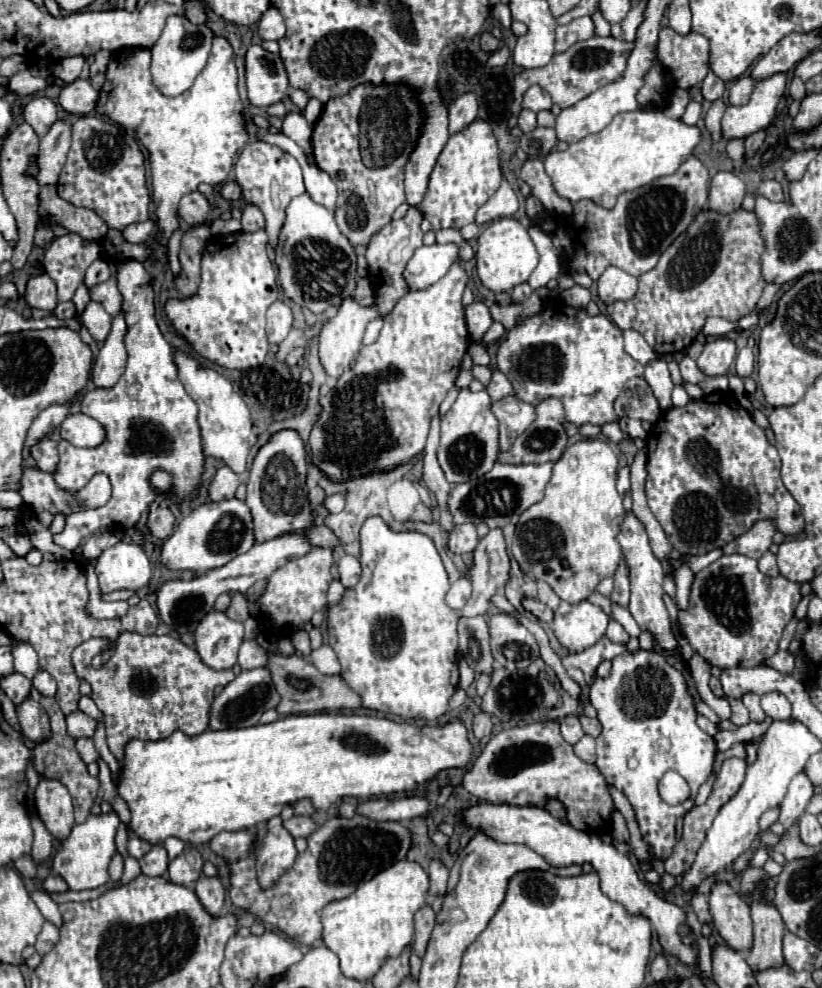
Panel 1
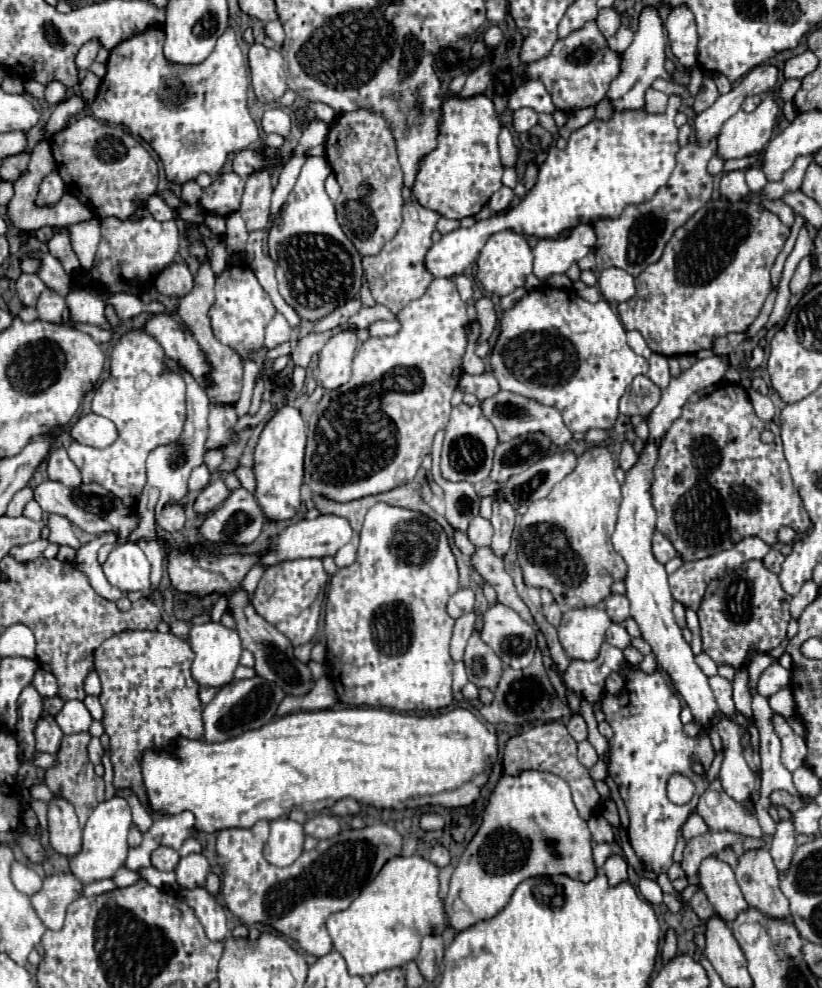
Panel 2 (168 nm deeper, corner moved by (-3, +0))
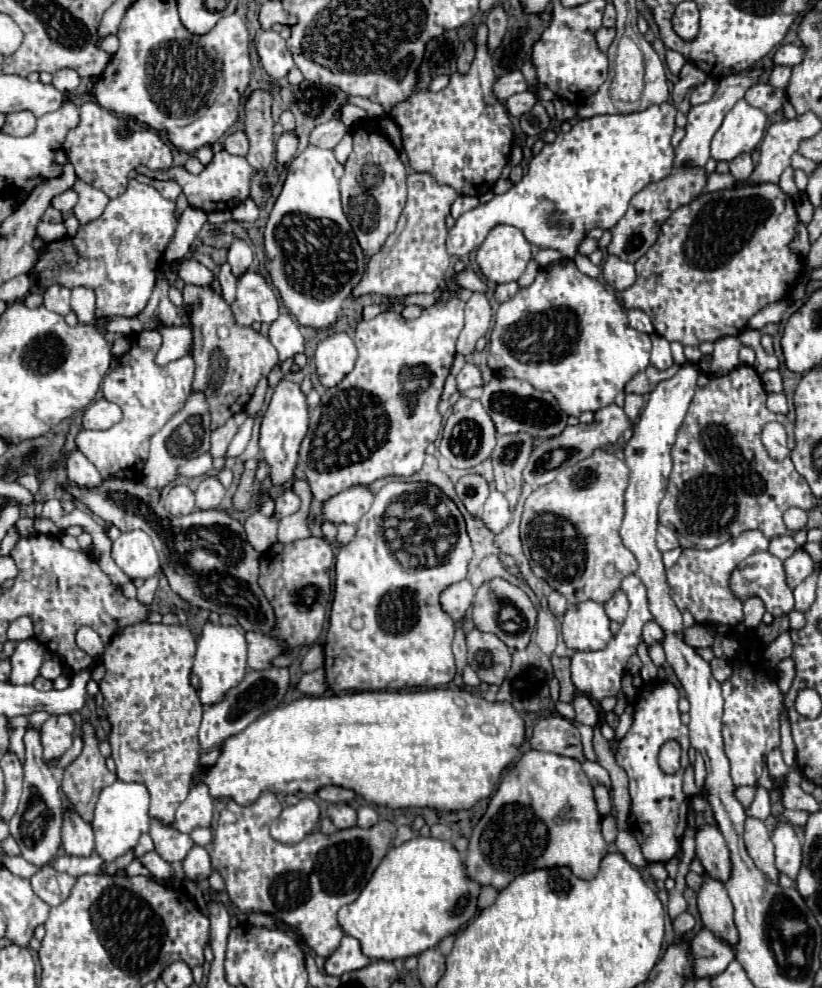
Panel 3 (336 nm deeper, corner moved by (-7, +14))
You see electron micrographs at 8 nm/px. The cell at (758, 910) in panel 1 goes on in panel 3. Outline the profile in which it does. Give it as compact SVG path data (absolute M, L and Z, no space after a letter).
M746 819L746 831L744 831L744 843L748 849L748 855L752 857L754 865L764 873L764 877L778 885L778 875L780 871L776 869L774 863L774 845L770 839L770 833L764 825L764 821L760 819Z

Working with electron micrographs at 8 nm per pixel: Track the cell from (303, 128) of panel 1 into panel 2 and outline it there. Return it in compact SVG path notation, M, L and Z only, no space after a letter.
M308 157L294 189L290 191L286 203L282 205L268 233L268 255L272 257L276 267L280 295L300 315L300 319L306 319L306 321L318 321L330 315L338 305L344 305L346 301L354 299L362 287L362 275L364 275L362 257L352 245L352 241L340 229L336 221L334 201L326 195L326 189L324 189L324 181L330 173L332 173L332 167L326 157Z

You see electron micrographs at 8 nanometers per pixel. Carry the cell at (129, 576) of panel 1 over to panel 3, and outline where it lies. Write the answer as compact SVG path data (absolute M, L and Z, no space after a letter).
M144 531L122 533L112 543L112 559L130 579L148 579L160 567L158 553Z

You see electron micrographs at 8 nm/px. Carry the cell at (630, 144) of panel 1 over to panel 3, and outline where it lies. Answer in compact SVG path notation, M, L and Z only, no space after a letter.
M660 103L660 105L650 105L640 113L594 115L588 119L578 119L578 123L574 123L568 133L558 133L554 143L544 145L540 155L536 155L530 161L530 169L520 183L512 185L506 193L496 195L492 201L478 205L476 209L456 219L456 225L448 231L446 237L448 253L454 257L464 257L482 245L482 241L486 239L492 227L514 225L536 247L556 249L564 257L574 257L580 241L584 239L582 233L586 233L586 229L614 227L622 219L630 199L638 191L642 191L652 181L662 181L672 173L674 147L670 139L676 129L674 117L676 117L676 107L672 103Z

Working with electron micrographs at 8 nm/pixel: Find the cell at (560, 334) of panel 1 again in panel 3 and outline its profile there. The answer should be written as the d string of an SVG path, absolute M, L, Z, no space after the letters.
M570 261L570 263L554 263L554 265L548 265L544 269L540 269L538 277L534 279L534 283L530 287L522 287L518 289L518 293L506 301L506 303L500 303L498 311L496 311L496 323L494 323L494 329L492 329L492 335L490 335L490 347L488 347L488 367L494 371L494 375L500 375L500 377L516 377L516 379L522 379L522 381L528 381L530 385L534 385L534 389L540 389L540 391L550 391L562 411L566 415L572 415L572 417L580 417L580 413L584 411L598 411L602 407L608 407L614 403L614 397L624 389L626 381L630 381L630 377L642 369L648 367L650 363L650 351L652 351L652 343L650 343L650 337L646 333L638 333L634 331L628 321L626 321L626 309L620 305L618 297L612 293L610 287L606 287L602 281L598 279L592 279L592 277L586 277L584 273L580 273L576 269L576 265Z

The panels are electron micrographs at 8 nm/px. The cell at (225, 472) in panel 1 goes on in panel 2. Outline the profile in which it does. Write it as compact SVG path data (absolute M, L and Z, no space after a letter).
M216 479L200 491L200 495L196 497L196 503L194 503L194 511L198 515L208 515L216 507L220 507L228 495L230 495L230 489L224 485L224 481Z

